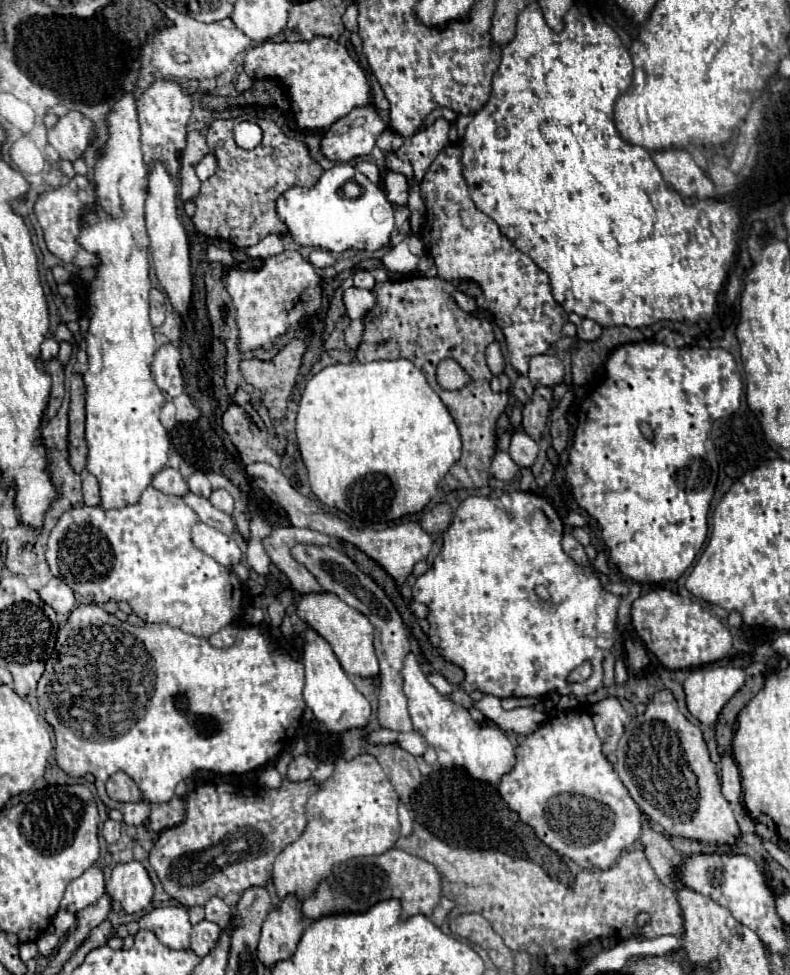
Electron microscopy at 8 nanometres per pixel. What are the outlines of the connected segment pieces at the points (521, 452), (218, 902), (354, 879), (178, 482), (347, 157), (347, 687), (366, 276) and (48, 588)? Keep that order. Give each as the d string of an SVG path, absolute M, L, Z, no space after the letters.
M515 407L511 413L511 447L509 447L509 455L513 457L513 461L521 467L531 467L533 461L537 459L537 451L539 445L527 437L527 433L523 433L523 429L519 429L519 421L521 421L521 407Z
M211 897L209 903L205 905L205 919L217 923L221 929L225 929L229 925L231 913L233 913L233 909L229 905L225 905L225 901L219 897Z
M397 847L389 849L379 857L357 857L337 865L333 873L319 883L319 887L315 889L315 897L303 901L301 911L305 917L311 919L333 915L333 913L357 913L357 911L367 911L377 901L391 899L391 897L401 901L403 919L417 913L429 917L437 901L441 899L439 871L431 863Z
M163 469L161 473L155 475L153 483L151 483L155 489L167 493L167 495L187 495L189 489L187 489L187 481L181 477L181 473L177 469Z
M373 105L355 107L349 115L341 117L321 141L321 153L331 161L347 163L355 157L369 155L377 137L387 129Z
M307 631L303 635L305 649L303 649L303 661L305 661L305 689L303 699L313 711L315 719L321 721L329 733L345 733L347 729L363 729L369 725L371 719L371 705L365 699L363 693L355 689L355 685L349 681L345 671L339 665L339 659L331 651L329 643L317 635L315 631Z
M357 271L353 275L353 283L355 283L355 287L361 287L361 289L373 289L375 279L373 279L373 275L369 271Z
M57 577L51 579L41 591L39 591L41 599L51 605L59 615L67 615L71 613L71 609L77 607L77 601L75 601L75 593L73 589L65 583L65 581L59 581Z

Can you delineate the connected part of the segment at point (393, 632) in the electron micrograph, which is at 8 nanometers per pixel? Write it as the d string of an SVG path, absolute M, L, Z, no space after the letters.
M297 543L291 547L291 555L297 563L301 563L307 571L311 571L315 575L315 579L319 581L319 585L329 591L335 593L337 597L341 597L345 603L349 603L351 607L359 609L375 627L375 655L379 659L379 681L381 681L381 691L379 691L379 709L377 709L377 721L383 729L391 729L391 731L413 731L411 725L411 717L407 713L407 697L403 693L403 657L407 657L409 653L409 637L407 637L407 627L401 619L401 615L397 613L395 605L391 603L391 599L385 595L385 591L369 577L365 575L353 559L347 557L347 553L337 551L329 545L305 545L305 543Z

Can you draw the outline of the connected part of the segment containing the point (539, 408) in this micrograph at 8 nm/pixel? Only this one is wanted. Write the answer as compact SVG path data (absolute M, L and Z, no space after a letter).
M537 387L531 397L531 403L523 407L523 427L535 441L539 441L545 433L551 399L553 399L551 387Z

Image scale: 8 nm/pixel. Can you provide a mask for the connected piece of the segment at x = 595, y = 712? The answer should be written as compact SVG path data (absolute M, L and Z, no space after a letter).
M607 697L595 705L591 705L591 717L595 721L595 729L599 737L605 741L603 753L611 763L615 763L615 749L617 741L623 735L623 719L621 719L623 707L617 697Z

